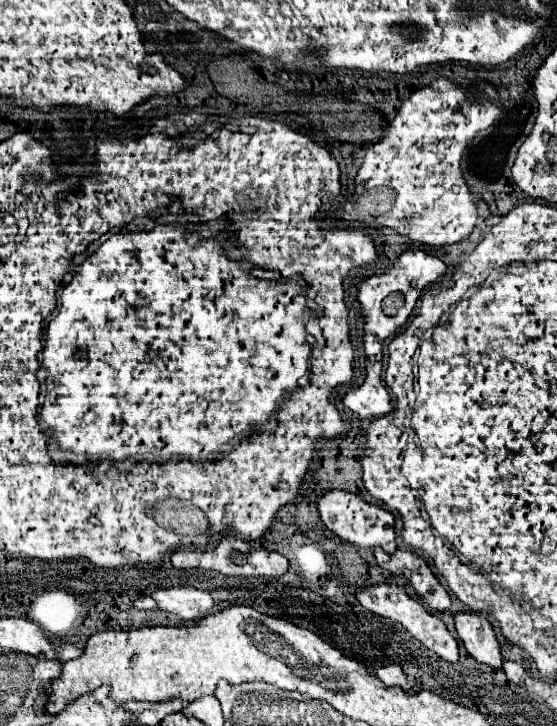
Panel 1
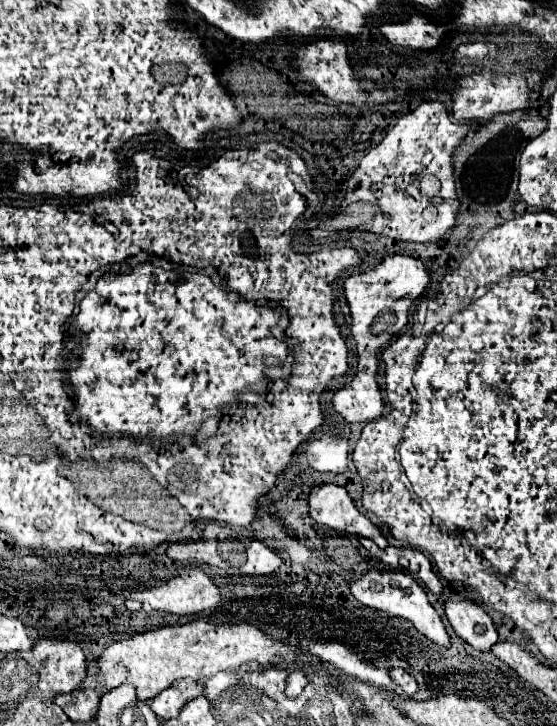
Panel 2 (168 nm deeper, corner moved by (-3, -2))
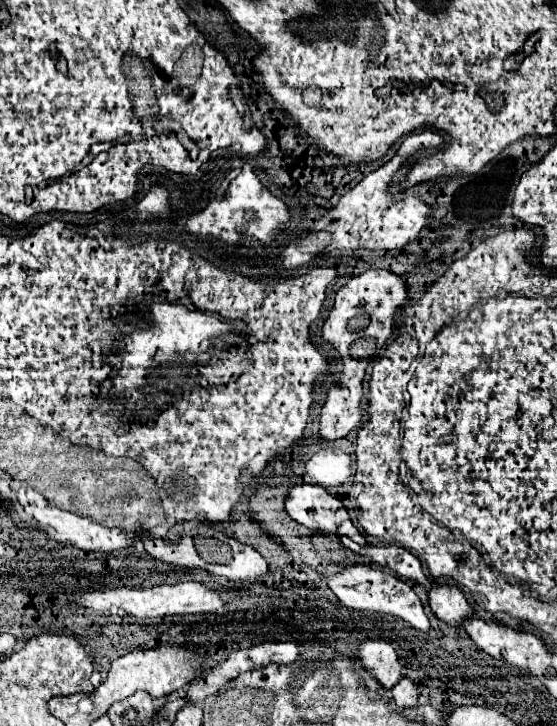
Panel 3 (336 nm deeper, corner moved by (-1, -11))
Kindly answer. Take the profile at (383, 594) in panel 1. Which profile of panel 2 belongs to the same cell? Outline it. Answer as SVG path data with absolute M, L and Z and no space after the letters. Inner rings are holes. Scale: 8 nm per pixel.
M369 570L367 574L363 574L359 580L353 580L349 584L351 588L351 594L363 604L363 606L369 606L369 608L375 608L375 610L383 610L387 614L393 614L393 616L401 616L401 618L407 618L409 622L413 622L413 626L425 634L429 640L433 640L435 644L439 646L449 646L449 634L439 618L439 614L435 612L435 608L429 604L427 600L427 594L425 590L421 588L419 582L415 582L415 578L411 578L409 574L403 574L403 572L391 572L391 570Z

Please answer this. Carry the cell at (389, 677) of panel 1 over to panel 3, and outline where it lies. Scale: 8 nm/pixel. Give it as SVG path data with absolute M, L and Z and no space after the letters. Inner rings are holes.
M403 677L403 679L399 679L399 683L395 687L391 687L391 695L393 695L397 707L413 707L413 705L417 705L419 691L411 679Z

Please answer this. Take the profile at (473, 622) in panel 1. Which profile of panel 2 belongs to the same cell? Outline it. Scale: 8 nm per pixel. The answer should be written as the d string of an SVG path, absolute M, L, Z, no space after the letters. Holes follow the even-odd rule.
M451 596L445 600L445 616L455 634L471 644L475 650L487 652L497 644L497 630L487 612L465 596Z

